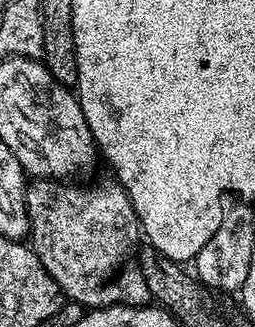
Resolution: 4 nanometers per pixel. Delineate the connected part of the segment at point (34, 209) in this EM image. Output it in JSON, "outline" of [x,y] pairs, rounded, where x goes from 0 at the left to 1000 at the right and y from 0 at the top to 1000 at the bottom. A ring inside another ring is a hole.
{"outline":[[[137,541],[110,557],[106,599],[98,602],[98,627],[114,651],[114,688],[122,691],[122,713],[114,722],[114,752],[149,786],[153,804],[176,810],[176,823],[192,835],[192,847],[208,847],[224,859],[224,872],[247,887],[251,905],[267,917],[302,924],[329,939],[329,945],[384,945],[396,939],[569,939],[596,924],[592,899],[584,896],[584,872],[569,859],[569,847],[553,835],[541,801],[522,798],[498,777],[533,752],[529,706],[549,703],[553,685],[537,651],[522,639],[514,609],[498,599],[498,581],[471,572],[463,557],[435,554],[424,572],[306,572],[306,557],[294,554],[235,554],[212,541]]]}

